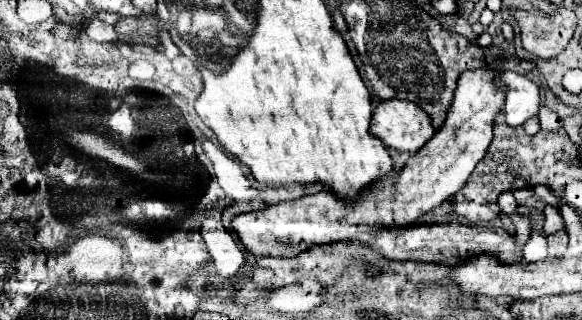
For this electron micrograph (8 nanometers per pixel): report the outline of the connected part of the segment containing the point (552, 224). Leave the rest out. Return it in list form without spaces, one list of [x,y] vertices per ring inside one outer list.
[[[546,204],[546,206],[544,206],[544,216],[546,216],[546,222],[544,222],[544,232],[546,232],[546,234],[554,234],[554,232],[566,228],[560,210],[556,210],[554,206]]]

